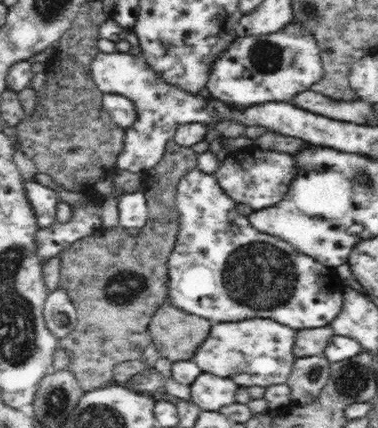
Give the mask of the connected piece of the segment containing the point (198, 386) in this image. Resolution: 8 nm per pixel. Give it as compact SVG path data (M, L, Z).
M202 372L197 376L195 382L190 384L190 394L192 401L200 408L201 411L215 412L223 406L235 403L235 392L238 386L231 379L220 378L207 372Z

